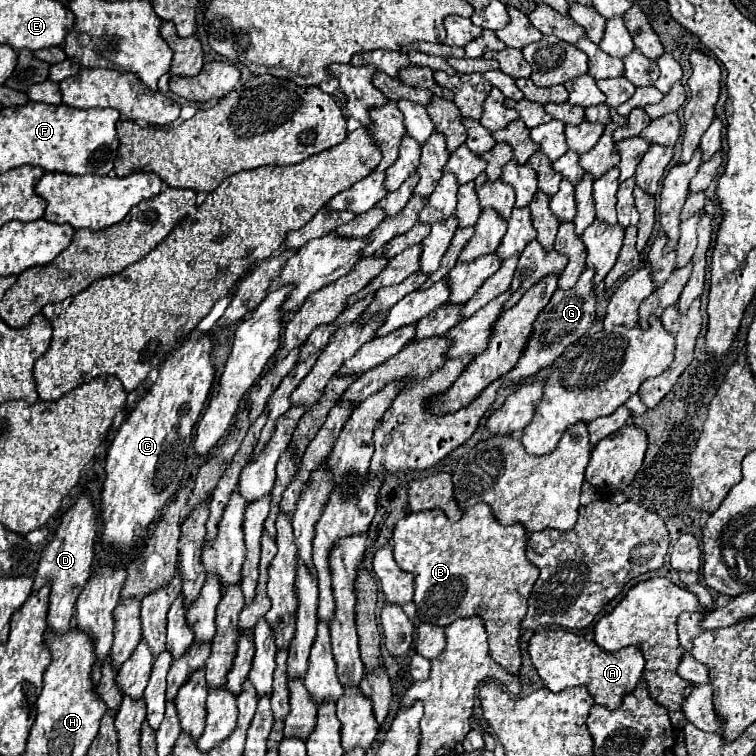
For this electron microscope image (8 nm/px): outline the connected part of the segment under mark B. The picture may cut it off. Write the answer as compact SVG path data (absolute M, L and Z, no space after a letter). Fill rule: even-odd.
M477 503L475 507L469 507L455 523L451 523L447 515L443 515L443 511L409 513L395 525L391 541L397 565L403 571L413 573L415 577L413 603L417 605L417 621L447 627L459 617L483 617L489 635L491 657L509 673L517 673L521 665L519 629L527 613L527 599L531 595L535 579L539 577L539 569L527 559L527 531L523 531L519 523L503 527L495 519L495 515L491 515L491 507L487 507L487 503Z

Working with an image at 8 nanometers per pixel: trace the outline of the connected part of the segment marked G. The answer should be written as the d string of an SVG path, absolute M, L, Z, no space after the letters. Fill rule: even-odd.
M585 269L579 277L579 281L575 283L575 287L567 289L567 291L555 291L551 301L547 303L547 307L539 313L535 325L533 325L533 333L531 339L527 341L517 367L511 369L507 375L503 375L503 381L513 381L513 379L521 379L521 377L531 377L537 375L541 369L553 365L555 359L559 359L561 353L565 353L571 345L575 345L593 325L595 319L595 293L591 289L591 279L593 279L595 271L593 269Z

